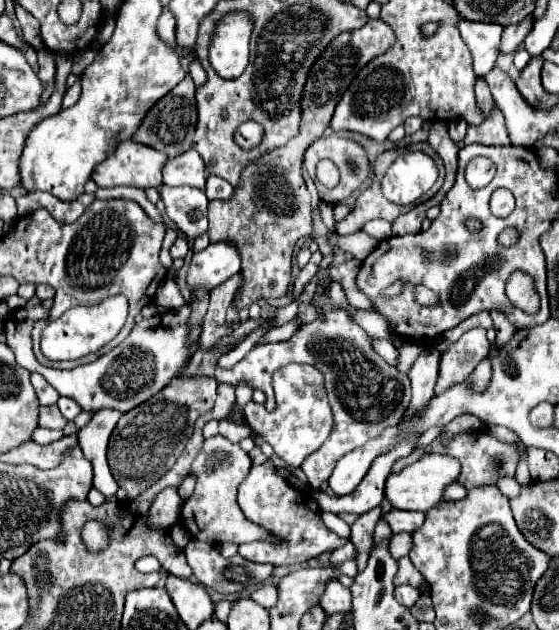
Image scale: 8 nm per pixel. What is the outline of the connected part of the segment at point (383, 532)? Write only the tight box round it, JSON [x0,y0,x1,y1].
[373,518,393,546]

